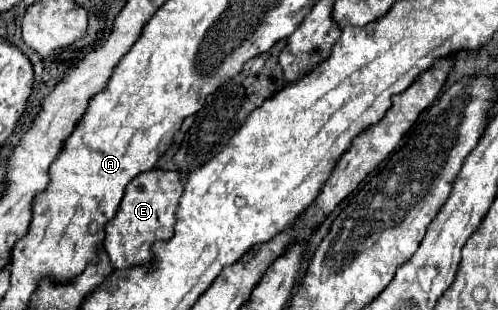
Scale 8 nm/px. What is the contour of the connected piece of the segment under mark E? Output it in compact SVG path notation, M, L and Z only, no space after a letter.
M153 168L153 170L141 172L129 182L115 218L105 226L103 248L109 254L113 268L131 268L131 266L151 264L151 244L173 236L173 226L177 220L175 214L177 214L181 194L183 194L181 174L171 170Z

